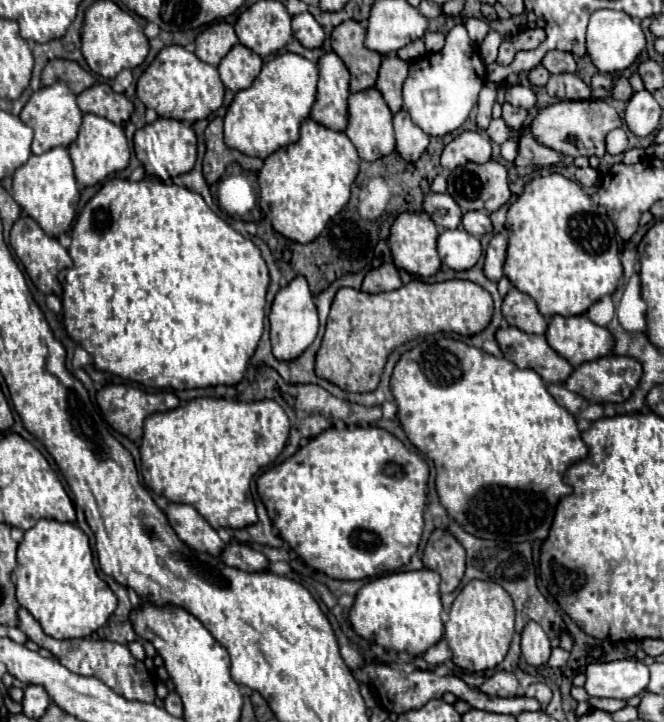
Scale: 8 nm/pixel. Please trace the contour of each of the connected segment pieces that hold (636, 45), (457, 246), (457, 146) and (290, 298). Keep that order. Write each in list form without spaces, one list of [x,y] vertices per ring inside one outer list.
[[[598,10],[588,20],[586,46],[588,46],[588,56],[592,64],[604,74],[614,74],[614,72],[626,70],[638,58],[638,54],[646,46],[646,38],[640,24],[634,18],[630,18],[626,12]]]
[[[442,230],[438,234],[438,254],[452,270],[468,270],[482,256],[480,240],[466,230]]]
[[[462,132],[450,144],[444,146],[440,164],[446,170],[454,170],[456,166],[464,166],[468,160],[472,162],[488,162],[492,154],[490,138],[480,132]]]
[[[296,276],[288,286],[278,290],[270,310],[270,326],[272,326],[270,332],[272,350],[278,360],[294,360],[314,342],[318,334],[318,312],[304,276]]]

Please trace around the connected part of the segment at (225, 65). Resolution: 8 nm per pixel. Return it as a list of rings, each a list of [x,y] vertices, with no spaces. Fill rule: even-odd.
[[[236,44],[218,64],[220,80],[232,92],[248,88],[252,80],[258,76],[260,68],[262,68],[262,58],[242,44]]]

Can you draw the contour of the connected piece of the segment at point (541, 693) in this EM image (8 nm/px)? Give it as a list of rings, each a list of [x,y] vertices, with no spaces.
[[[532,684],[524,690],[524,696],[530,696],[530,698],[536,698],[538,702],[542,702],[544,706],[552,700],[552,690],[546,686],[546,684]]]

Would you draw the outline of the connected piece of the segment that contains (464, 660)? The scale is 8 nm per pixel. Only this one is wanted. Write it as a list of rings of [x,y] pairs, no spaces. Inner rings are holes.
[[[470,580],[456,596],[450,608],[450,618],[444,624],[444,640],[452,650],[456,666],[482,672],[498,666],[512,642],[514,634],[514,604],[510,594],[500,586],[484,580]]]

